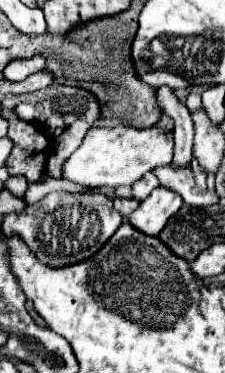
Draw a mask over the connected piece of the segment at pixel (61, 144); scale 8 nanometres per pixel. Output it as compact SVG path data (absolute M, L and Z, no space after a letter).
M78 121L78 123L72 123L68 125L54 141L54 149L48 157L48 173L54 175L54 177L60 177L60 169L62 169L62 163L80 147L86 131L90 129L90 125Z

